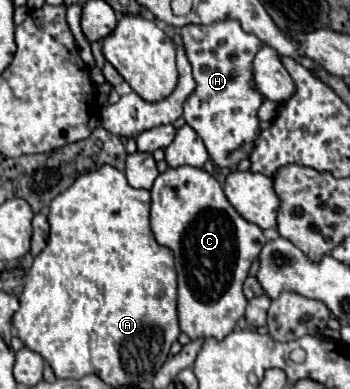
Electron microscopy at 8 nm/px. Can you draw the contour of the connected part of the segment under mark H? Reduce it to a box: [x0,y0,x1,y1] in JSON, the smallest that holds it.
[180,19,264,169]

